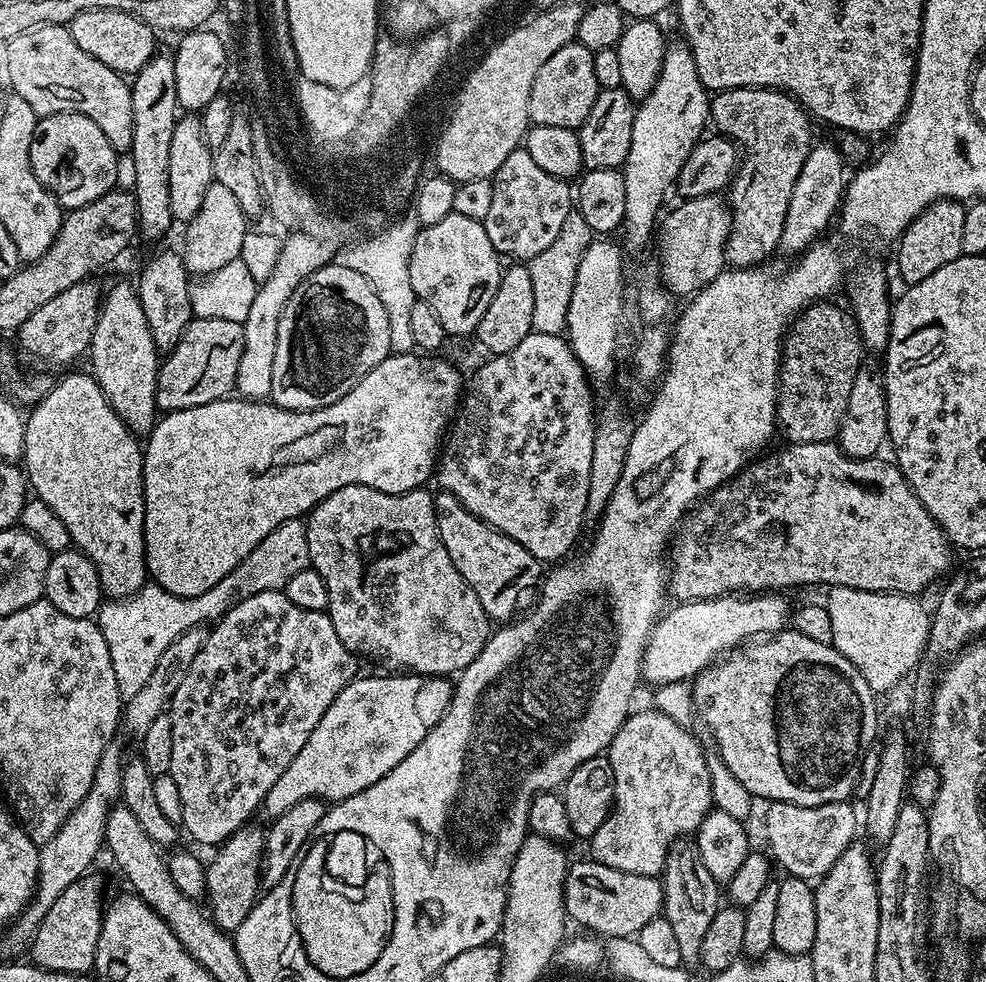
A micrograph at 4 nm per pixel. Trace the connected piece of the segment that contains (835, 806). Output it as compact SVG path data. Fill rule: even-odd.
M772 802L764 816L764 832L772 847L770 856L789 876L819 881L838 862L838 858L857 839L858 812L848 802L830 802L826 806L794 806L790 802ZM780 863L780 864L779 864Z

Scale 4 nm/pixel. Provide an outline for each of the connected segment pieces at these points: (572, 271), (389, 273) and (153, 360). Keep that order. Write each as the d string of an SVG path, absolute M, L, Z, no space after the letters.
M574 208L567 216L558 238L544 250L527 261L532 281L534 307L532 313L532 331L542 334L561 335L567 329L570 297L574 290L574 280L578 274L578 266L585 256L586 250L594 239L594 233L582 218L579 209Z
M405 210L390 219L379 231L365 235L361 242L353 243L344 253L339 253L339 263L350 266L350 270L358 270L370 286L382 298L382 306L386 306L386 318L390 318L390 346L393 353L412 352L416 343L412 336L410 310L417 300L410 286L410 254L414 250L414 238L419 234L422 225L415 211Z
M116 284L112 289L107 289L100 305L100 311L96 313L96 325L92 335L92 375L98 382L102 394L110 402L114 414L122 418L122 422L133 434L147 434L152 431L158 419L156 406L156 383L160 373L161 357L154 346L154 338L150 338L150 326L146 326L146 314L142 314L142 302L137 289L128 284Z

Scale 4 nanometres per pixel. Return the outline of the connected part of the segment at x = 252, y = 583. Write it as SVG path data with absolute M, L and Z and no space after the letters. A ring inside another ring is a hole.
M303 519L282 522L275 528L222 582L202 590L197 596L175 596L154 582L145 583L132 596L108 598L100 605L98 623L102 638L106 638L106 647L110 649L110 663L114 666L114 678L118 678L118 690L121 697L127 698L138 694L142 686L154 674L154 666L166 646L174 642L186 630L211 625L231 610L238 598L253 596L259 592L278 592L287 586L290 578L300 571L310 568L308 559L308 539L306 524Z

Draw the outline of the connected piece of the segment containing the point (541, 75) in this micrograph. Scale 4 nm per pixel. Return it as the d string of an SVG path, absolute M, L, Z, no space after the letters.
M573 42L562 46L558 54L550 54L550 58L542 62L542 70L538 70L538 78L534 78L534 86L530 90L528 119L533 125L579 129L586 114L590 114L590 106L594 106L594 98L601 90L598 78L594 78L592 54L586 46Z

